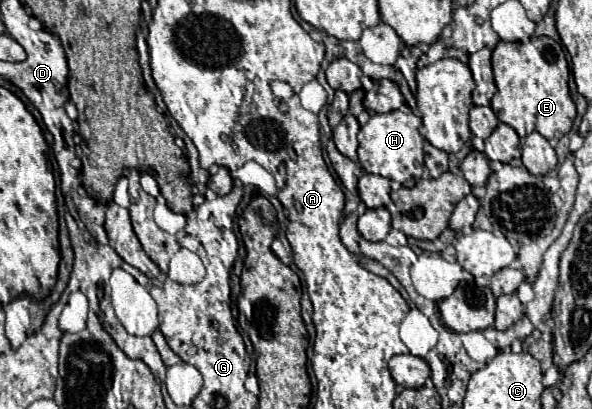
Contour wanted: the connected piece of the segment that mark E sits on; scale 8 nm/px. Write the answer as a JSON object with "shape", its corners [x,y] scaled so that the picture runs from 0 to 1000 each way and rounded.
{"shape":[[[897,90],[894,105],[843,100],[829,130],[829,159],[840,208],[829,262],[846,301],[863,306],[878,337],[910,320],[921,340],[944,340],[965,315],[971,291],[971,252],[958,208],[965,169],[941,100],[931,90]]]}

